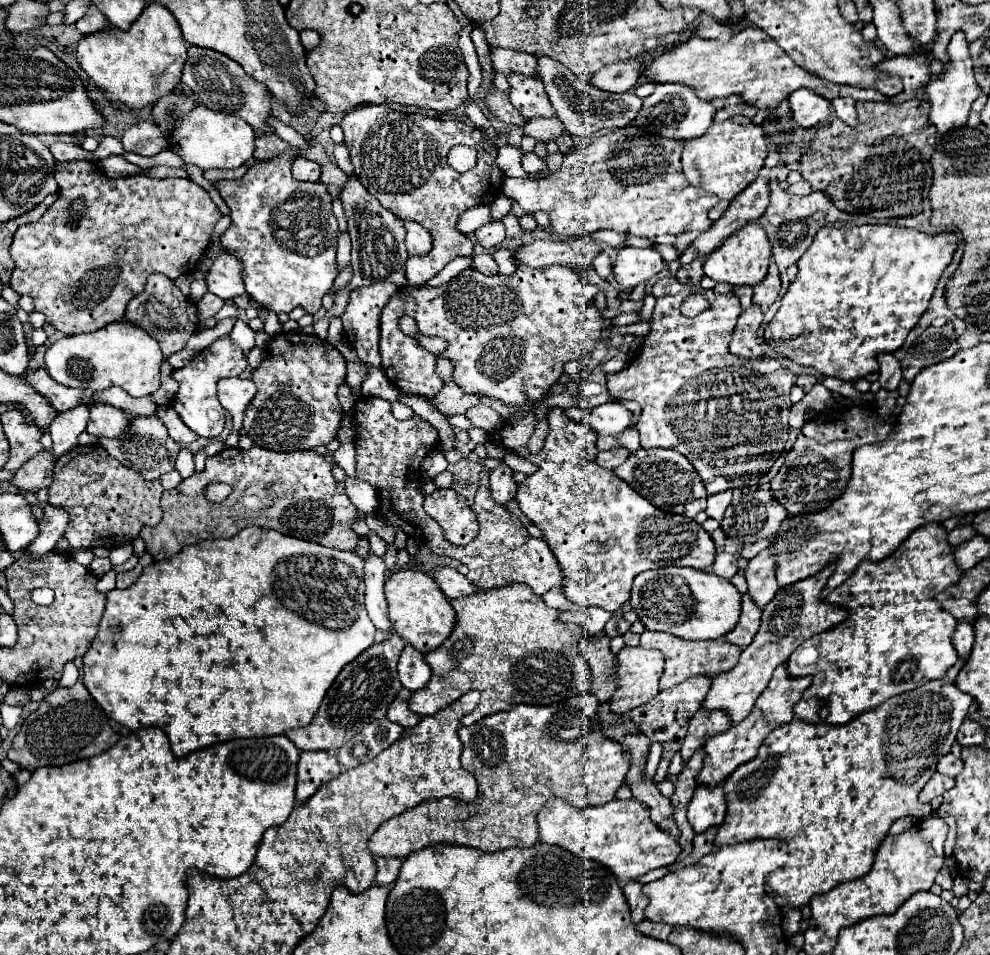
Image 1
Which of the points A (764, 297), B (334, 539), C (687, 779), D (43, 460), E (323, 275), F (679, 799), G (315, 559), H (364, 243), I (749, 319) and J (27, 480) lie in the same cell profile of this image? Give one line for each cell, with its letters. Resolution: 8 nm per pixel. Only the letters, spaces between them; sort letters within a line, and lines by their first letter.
A
B
C F
D J
E
G
H
I

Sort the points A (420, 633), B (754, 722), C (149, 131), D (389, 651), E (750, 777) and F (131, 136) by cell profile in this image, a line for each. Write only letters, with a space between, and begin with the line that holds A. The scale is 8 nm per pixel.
A
B
C F
D
E

